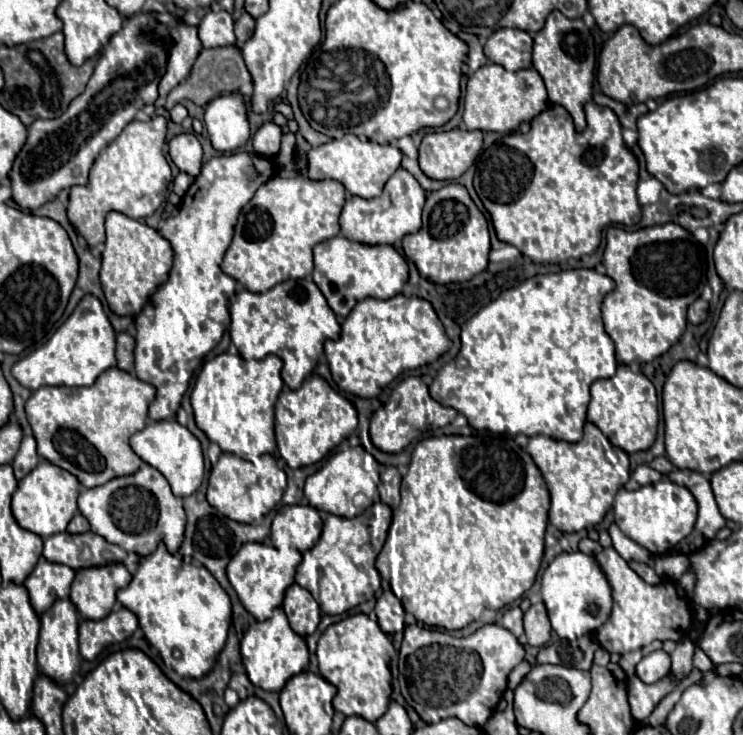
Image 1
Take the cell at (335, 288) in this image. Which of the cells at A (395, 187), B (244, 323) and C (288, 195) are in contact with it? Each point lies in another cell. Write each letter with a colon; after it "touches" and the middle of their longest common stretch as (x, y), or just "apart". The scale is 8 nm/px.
A: touches (363, 243)
B: touches (325, 298)
C: touches (313, 248)

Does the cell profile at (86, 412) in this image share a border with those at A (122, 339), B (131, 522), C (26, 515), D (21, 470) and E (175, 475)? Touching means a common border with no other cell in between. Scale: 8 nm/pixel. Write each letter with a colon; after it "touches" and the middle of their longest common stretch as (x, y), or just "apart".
A: touches (125, 371)
B: touches (111, 479)
C: touches (63, 469)
D: touches (36, 445)
E: touches (131, 446)

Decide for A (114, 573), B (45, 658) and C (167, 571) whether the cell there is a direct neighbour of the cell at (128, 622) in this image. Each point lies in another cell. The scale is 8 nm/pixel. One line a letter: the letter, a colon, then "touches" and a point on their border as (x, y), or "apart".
A: touches (101, 618)
B: touches (78, 639)
C: touches (132, 612)

